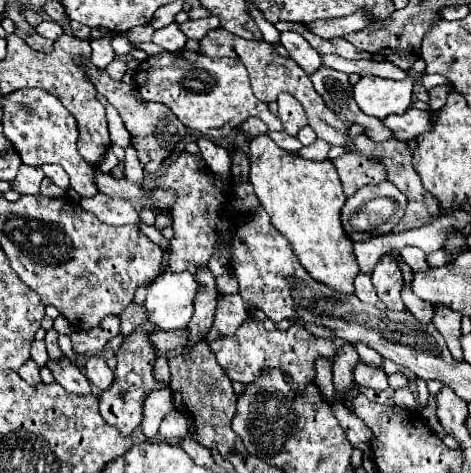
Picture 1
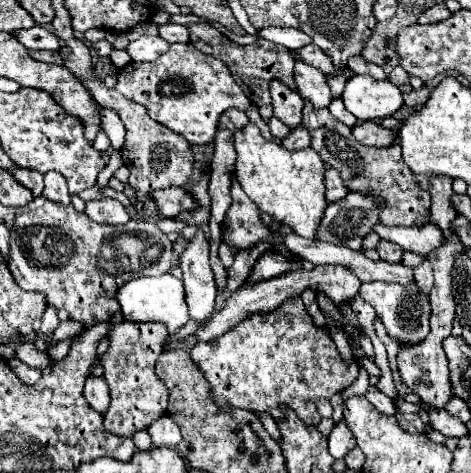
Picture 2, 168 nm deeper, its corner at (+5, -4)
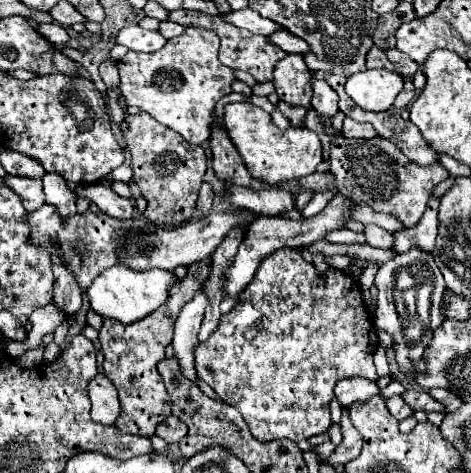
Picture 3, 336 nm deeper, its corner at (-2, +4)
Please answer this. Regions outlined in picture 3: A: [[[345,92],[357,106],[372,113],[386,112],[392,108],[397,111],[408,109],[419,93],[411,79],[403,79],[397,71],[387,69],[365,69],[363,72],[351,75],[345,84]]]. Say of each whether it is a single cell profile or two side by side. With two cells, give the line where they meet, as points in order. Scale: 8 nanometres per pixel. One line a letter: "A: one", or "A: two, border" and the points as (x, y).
A: two, border (404, 79), (403, 87), (396, 95), (392, 104), (393, 107)

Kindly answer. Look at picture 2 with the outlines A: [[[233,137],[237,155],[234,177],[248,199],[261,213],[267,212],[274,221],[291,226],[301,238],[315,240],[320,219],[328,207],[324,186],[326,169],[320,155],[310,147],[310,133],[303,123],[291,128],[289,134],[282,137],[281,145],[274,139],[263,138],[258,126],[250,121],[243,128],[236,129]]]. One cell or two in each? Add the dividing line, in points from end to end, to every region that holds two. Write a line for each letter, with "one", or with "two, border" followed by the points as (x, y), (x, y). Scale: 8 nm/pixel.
A: two, border (280, 145), (291, 150), (309, 147)

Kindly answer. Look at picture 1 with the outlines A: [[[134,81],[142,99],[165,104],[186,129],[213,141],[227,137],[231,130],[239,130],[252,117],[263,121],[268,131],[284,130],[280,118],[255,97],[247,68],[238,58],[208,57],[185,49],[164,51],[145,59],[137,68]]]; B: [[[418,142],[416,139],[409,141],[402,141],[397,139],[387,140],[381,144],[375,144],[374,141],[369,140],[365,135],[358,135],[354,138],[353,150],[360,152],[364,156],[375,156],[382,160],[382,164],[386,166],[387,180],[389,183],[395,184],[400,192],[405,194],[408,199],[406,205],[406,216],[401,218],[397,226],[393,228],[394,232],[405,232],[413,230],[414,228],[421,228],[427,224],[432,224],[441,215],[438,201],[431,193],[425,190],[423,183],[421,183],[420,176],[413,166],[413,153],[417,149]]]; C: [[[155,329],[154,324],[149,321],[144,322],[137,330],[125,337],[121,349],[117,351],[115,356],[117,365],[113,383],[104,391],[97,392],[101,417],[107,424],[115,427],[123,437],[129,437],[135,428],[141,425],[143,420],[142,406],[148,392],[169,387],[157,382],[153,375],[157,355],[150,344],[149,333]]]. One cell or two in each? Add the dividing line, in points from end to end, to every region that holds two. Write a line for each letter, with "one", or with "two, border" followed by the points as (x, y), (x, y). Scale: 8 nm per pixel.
A: one
B: one
C: one

